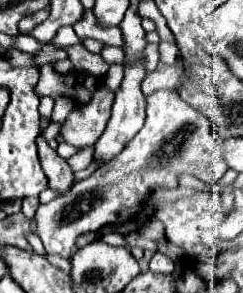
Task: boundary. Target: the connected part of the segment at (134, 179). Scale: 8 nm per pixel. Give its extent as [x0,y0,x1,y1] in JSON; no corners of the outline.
[35,89,227,257]

